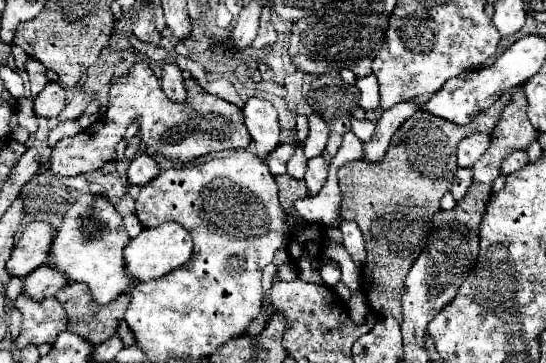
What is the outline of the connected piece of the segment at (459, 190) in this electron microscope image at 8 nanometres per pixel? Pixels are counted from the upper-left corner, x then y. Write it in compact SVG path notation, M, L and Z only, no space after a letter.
M458 168L456 176L454 176L454 182L452 182L454 200L462 200L464 194L468 192L470 184L472 184L472 170L470 168Z

